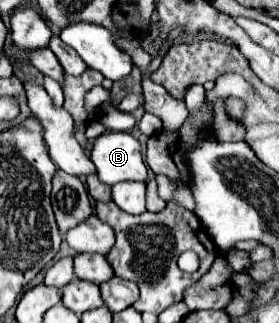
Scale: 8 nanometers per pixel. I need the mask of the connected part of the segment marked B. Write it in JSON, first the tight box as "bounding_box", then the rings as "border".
{"bounding_box":[91,132,149,186],"border":[[[105,132],[99,138],[95,138],[93,150],[91,150],[91,162],[97,168],[99,180],[109,186],[123,182],[123,180],[141,182],[141,180],[147,180],[147,174],[149,174],[149,168],[145,166],[143,156],[141,156],[141,146],[129,132]]]}

